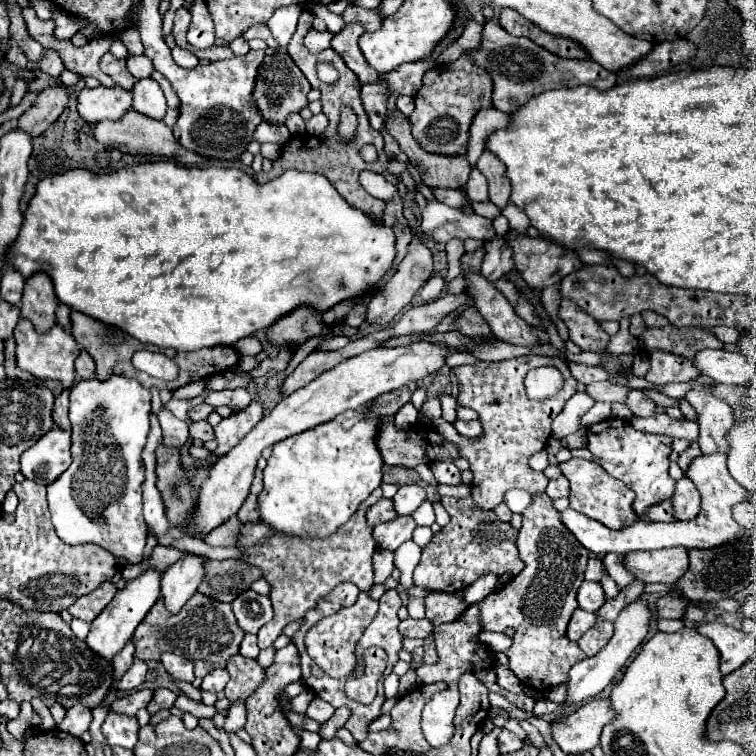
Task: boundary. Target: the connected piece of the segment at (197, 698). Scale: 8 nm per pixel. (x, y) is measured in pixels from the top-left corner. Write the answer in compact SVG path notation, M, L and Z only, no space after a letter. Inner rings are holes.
M171 677L172 680L178 685L182 692L195 702L201 702L201 689L195 688L191 683L186 683L183 681L178 681Z

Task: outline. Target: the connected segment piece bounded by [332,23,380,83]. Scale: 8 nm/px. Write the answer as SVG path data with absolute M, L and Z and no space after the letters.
M350 23L346 25L344 31L340 31L338 35L334 35L332 39L332 49L344 59L344 63L358 75L360 83L378 83L380 81L380 73L372 71L372 67L368 67L360 47L358 47L358 37L364 33L362 25L358 23Z

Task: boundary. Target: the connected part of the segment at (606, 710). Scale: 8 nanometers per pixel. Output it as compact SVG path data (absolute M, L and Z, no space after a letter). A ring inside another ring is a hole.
M594 699L572 711L568 717L550 723L552 739L564 753L590 751L600 743L602 727L612 719L614 711L610 709L610 699Z

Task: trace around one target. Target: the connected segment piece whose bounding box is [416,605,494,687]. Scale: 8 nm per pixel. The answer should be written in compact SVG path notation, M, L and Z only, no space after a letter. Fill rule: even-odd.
M470 605L460 621L454 623L446 623L446 625L438 625L434 627L434 641L436 641L436 651L440 661L436 665L422 665L416 669L418 673L418 683L420 685L428 685L428 683L436 683L436 681L446 681L448 685L458 683L462 673L474 673L478 669L486 669L492 667L492 657L486 645L482 645L476 635L482 631L480 627L480 617L478 617L478 607Z

